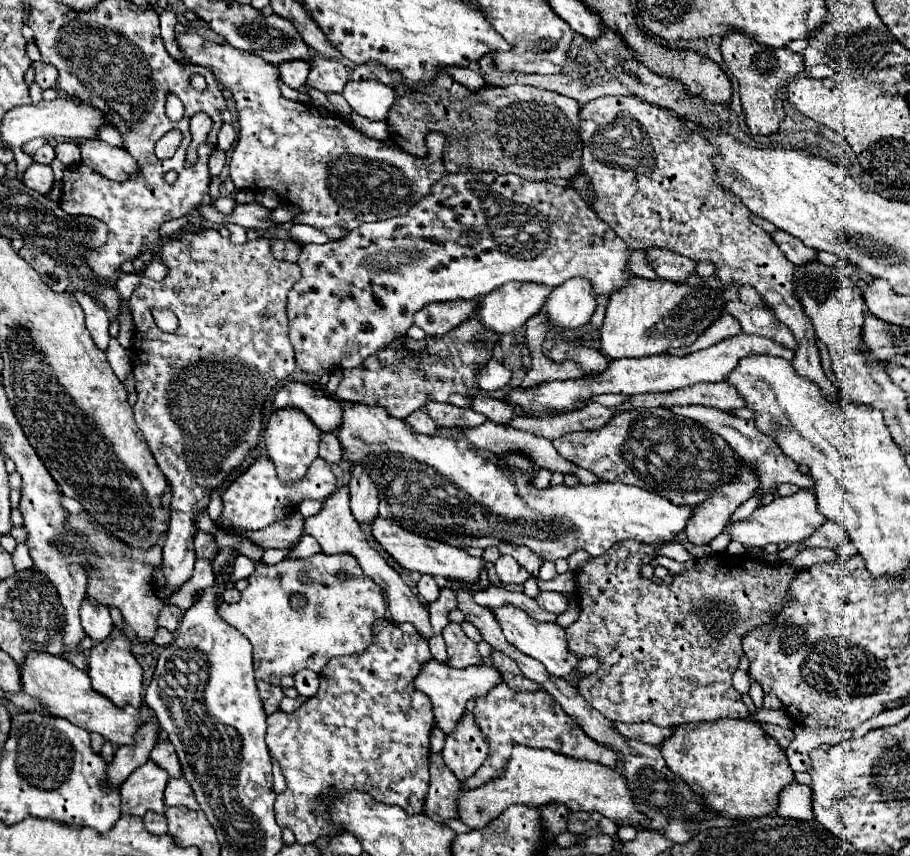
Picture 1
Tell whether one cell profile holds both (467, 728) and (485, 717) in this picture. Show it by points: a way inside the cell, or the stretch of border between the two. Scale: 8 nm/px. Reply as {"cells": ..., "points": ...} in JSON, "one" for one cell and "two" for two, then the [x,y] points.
{"cells":"two","points":[[482,765],[490,753],[490,746],[487,743],[486,736],[483,735],[482,730],[478,727],[472,712]]}

